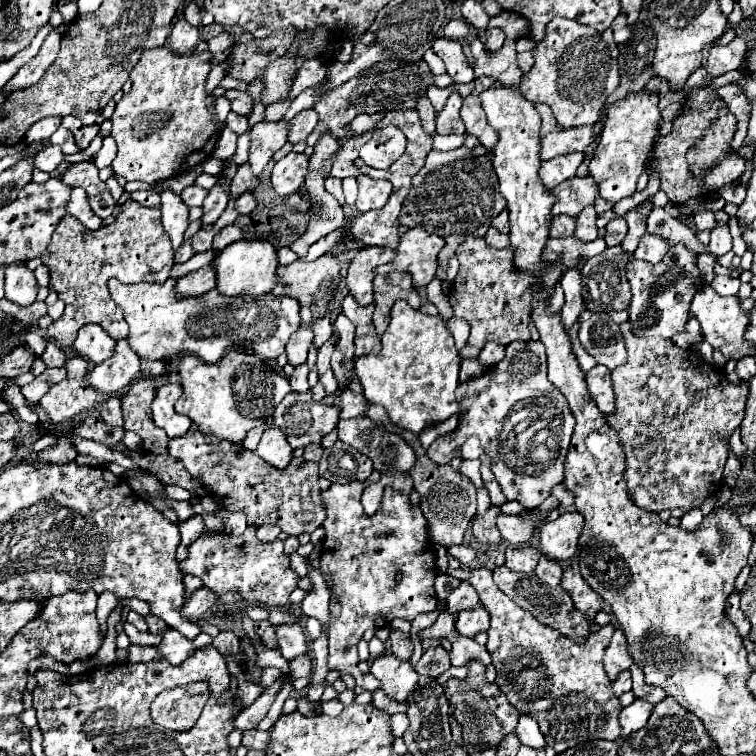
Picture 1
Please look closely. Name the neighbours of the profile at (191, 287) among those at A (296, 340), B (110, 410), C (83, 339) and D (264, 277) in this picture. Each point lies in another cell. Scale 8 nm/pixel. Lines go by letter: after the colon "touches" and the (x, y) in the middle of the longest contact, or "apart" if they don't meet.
A: apart
B: apart
C: apart
D: touches (214, 275)

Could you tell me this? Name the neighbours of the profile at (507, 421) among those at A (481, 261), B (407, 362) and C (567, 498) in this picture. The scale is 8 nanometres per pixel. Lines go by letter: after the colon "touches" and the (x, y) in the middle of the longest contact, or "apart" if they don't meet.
A: touches (519, 340)
B: touches (457, 399)
C: touches (554, 486)

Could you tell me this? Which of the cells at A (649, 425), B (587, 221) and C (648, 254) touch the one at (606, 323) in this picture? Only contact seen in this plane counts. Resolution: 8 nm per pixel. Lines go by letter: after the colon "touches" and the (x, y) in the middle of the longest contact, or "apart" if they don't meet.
A: touches (626, 351)
B: apart
C: apart

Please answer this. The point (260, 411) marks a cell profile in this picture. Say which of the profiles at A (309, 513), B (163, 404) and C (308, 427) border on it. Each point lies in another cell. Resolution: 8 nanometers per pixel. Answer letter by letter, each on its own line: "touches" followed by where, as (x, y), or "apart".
A: touches (226, 440)
B: touches (178, 412)
C: touches (278, 404)

